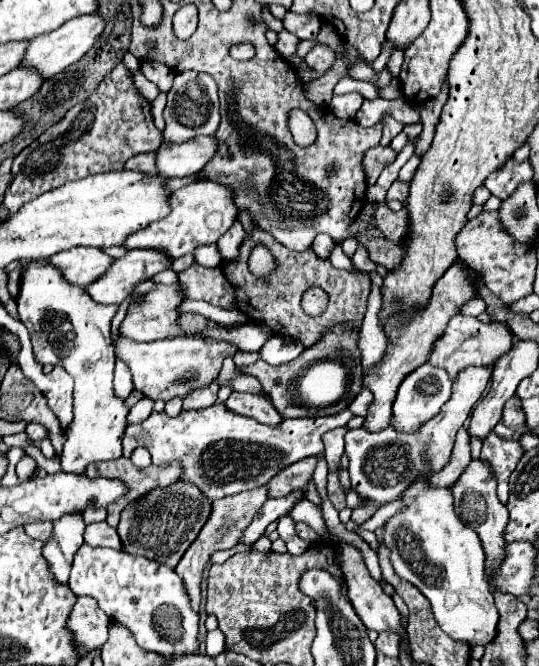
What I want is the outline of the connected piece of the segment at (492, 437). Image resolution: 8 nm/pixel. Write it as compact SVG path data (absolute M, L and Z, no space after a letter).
M489 432L483 438L483 450L481 450L481 458L487 460L495 472L495 478L499 482L497 486L497 496L501 502L507 502L509 490L507 490L507 480L511 476L511 472L515 470L517 462L523 456L523 448L519 442L515 440L503 440L499 438L495 432Z

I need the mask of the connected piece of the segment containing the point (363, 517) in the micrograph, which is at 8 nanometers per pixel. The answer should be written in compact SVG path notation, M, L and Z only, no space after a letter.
M363 498L363 506L353 508L353 516L351 516L351 520L353 520L355 524L363 524L363 522L367 522L367 520L377 512L377 510L379 510L377 504L373 504L371 500Z

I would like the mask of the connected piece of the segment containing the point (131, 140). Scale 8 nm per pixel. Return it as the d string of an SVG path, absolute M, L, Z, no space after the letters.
M117 64L85 102L75 104L61 122L47 128L33 144L15 156L11 184L3 198L9 214L17 212L27 200L63 186L69 180L121 170L131 156L153 152L161 144L161 132L153 124L149 110L151 104L135 90L131 72L125 64Z

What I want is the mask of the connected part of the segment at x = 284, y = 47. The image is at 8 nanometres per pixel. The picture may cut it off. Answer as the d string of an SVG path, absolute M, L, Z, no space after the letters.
M283 30L283 32L279 32L279 42L277 42L275 48L277 48L277 52L279 52L281 56L291 56L291 54L295 54L297 44L299 44L299 38L293 36L291 32Z

